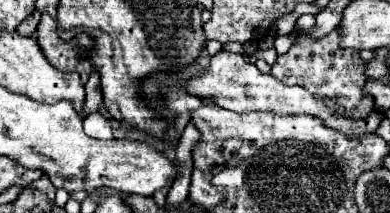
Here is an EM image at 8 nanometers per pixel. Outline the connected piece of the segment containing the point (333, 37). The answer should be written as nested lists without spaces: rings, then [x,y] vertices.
[[[334,30],[320,40],[302,36],[286,54],[278,56],[278,62],[272,66],[272,76],[282,78],[282,82],[288,84],[298,84],[316,96],[328,96],[338,106],[344,106],[348,118],[366,118],[374,110],[374,102],[370,96],[362,94],[366,84],[364,68],[366,62],[358,56],[356,50],[340,48],[340,34]]]

